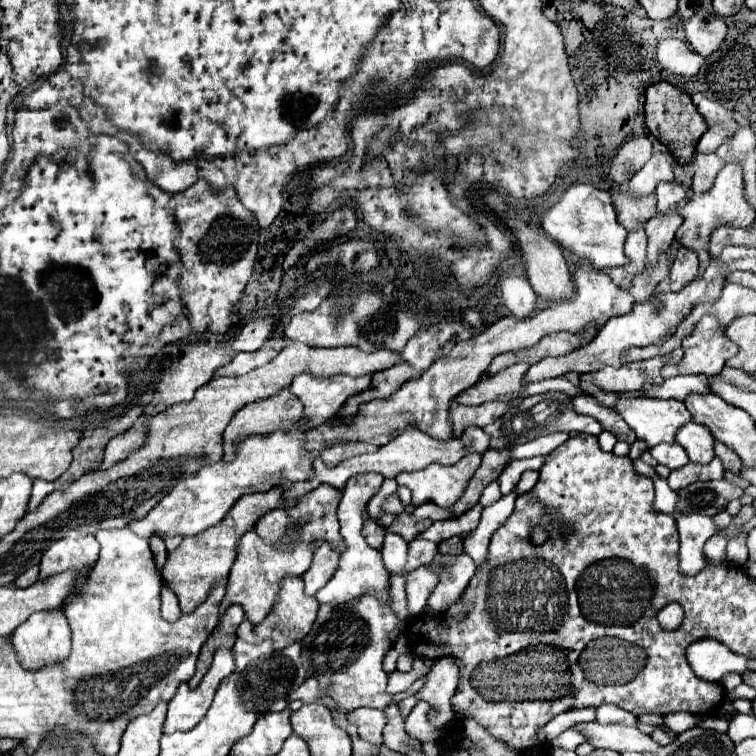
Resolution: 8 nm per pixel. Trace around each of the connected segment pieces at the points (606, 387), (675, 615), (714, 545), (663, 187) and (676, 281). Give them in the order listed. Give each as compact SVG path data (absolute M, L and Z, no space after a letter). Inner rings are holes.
M662 358L635 361L635 363L625 363L623 367L603 367L593 373L581 375L583 381L591 381L603 391L635 391L641 389L645 383L661 385L665 379L661 377L663 367ZM660 362L660 365L659 365Z
M669 603L669 605L665 605L665 607L657 613L657 621L661 623L661 627L673 629L673 627L679 627L679 625L681 625L681 615L683 615L681 605Z
M721 533L721 535L713 535L707 543L705 543L705 557L707 561L711 563L721 563L725 561L725 545L727 545L727 537Z
M659 183L655 187L655 195L657 195L657 211L667 211L669 207L673 207L673 203L683 201L687 197L687 191L677 183Z
M679 247L667 281L669 291L679 291L685 283L689 283L689 279L693 279L693 275L697 275L697 271L699 271L697 253L687 247Z

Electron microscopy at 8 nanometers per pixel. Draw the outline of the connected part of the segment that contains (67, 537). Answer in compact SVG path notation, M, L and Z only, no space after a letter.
M71 529L43 553L39 577L49 577L67 571L69 567L85 567L85 563L95 563L97 557L99 543L95 535L83 535L81 531Z

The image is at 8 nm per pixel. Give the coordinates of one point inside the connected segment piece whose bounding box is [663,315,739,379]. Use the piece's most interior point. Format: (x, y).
(706, 350)

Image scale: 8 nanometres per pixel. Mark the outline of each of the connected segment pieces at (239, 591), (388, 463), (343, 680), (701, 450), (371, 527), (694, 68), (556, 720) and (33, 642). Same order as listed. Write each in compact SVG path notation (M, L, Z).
M301 525L291 527L289 537L291 537L291 549L267 545L255 531L249 531L243 537L243 541L237 547L237 559L235 559L231 573L229 573L227 593L221 601L221 613L231 603L239 603L245 609L245 615L251 623L261 623L265 619L265 615L271 611L273 601L281 589L279 583L289 575L303 575L311 567L315 543L303 543L301 541Z
M409 427L405 429L399 437L395 437L393 441L389 441L387 445L379 447L375 453L371 455L359 455L359 457L351 457L351 459L345 459L341 461L339 465L335 467L329 467L323 463L321 457L315 457L313 465L315 465L315 475L307 481L287 481L287 479L279 479L277 481L277 487L283 491L283 499L287 503L295 503L301 495L317 489L319 485L327 483L339 491L345 489L349 477L353 475L359 475L359 473L381 473L383 477L395 477L397 473L401 471L413 471L413 469L423 469L431 463L441 463L441 465L453 465L457 463L461 457L465 457L467 453L485 453L489 449L489 437L483 433L483 429L479 427L469 427L461 437L451 437L447 441L439 441L439 439L433 439L431 435L419 431L417 427Z
M361 595L349 603L337 605L335 609L329 605L321 605L311 633L307 633L307 637L301 641L303 667L307 669L307 675L313 675L325 687L325 691L329 691L329 695L333 695L333 699L339 703L339 709L343 709L343 711L353 711L357 707L385 709L387 705L395 703L395 695L387 693L389 675L383 671L383 659L389 653L389 649L393 647L391 633L403 631L405 625L407 625L405 619L401 619L393 613L391 601L389 599L385 601L377 595Z
M687 423L683 425L677 435L677 443L687 451L691 463L709 463L715 453L713 453L713 435L707 427L701 427L699 423Z
M369 519L369 523L365 523L365 539L369 539L369 545L380 550L385 536L385 529L381 525L375 525L375 521Z
M663 39L657 45L659 63L677 75L695 75L703 65L703 57L687 47L681 39Z
M587 707L587 709L571 709L571 711L565 711L561 715L555 715L545 727L541 727L537 731L537 743L545 743L545 741L557 737L565 729L573 727L573 723L579 723L579 721L595 721L593 719L593 711L595 709Z
M45 609L45 611L37 611L33 615L27 617L27 621L23 621L11 635L11 643L19 655L19 661L25 667L37 669L37 667L45 667L45 663L55 663L57 659L63 659L69 655L71 651L71 631L67 625L67 619L63 615L61 609Z

